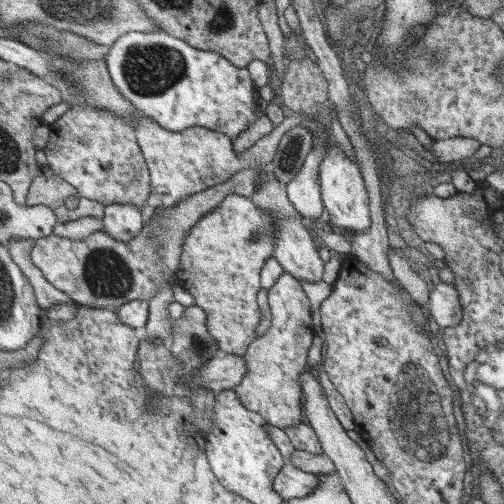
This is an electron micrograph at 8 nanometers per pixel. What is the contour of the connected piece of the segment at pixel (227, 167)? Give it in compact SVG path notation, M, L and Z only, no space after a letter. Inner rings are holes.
M140 113L132 118L140 150L151 176L151 192L148 200L139 208L142 226L158 218L158 211L173 209L181 200L193 193L200 193L211 186L225 182L240 170L234 155L232 140L225 134L211 132L201 127L172 132L153 120L141 119Z

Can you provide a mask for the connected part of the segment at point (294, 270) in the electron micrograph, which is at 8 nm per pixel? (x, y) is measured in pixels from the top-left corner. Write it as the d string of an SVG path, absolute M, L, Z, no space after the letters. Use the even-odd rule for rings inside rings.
M263 165L259 166L259 169L260 181L250 197L257 207L261 207L268 214L273 214L273 219L277 223L276 248L273 258L285 272L293 275L299 282L319 280L321 272L323 272L323 264L321 264L321 259L317 258L317 252L313 248L313 240L311 240L309 232L303 228L299 214L294 210L292 203L287 200L288 196L285 196L286 190L277 184L278 180L275 180L273 173Z

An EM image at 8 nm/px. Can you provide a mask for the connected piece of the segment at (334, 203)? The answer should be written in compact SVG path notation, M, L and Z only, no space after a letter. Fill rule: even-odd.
M334 141L331 145L335 147L325 148L325 154L318 166L318 181L320 184L321 204L324 212L327 212L328 222L333 226L347 230L362 231L371 226L371 210L367 210L367 193L363 188L363 180L359 174L358 164L349 162L343 150L339 149ZM343 160L343 162L337 162Z

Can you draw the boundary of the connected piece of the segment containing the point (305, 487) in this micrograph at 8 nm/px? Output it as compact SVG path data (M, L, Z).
M286 463L275 476L274 487L283 500L303 498L316 486L318 477Z

